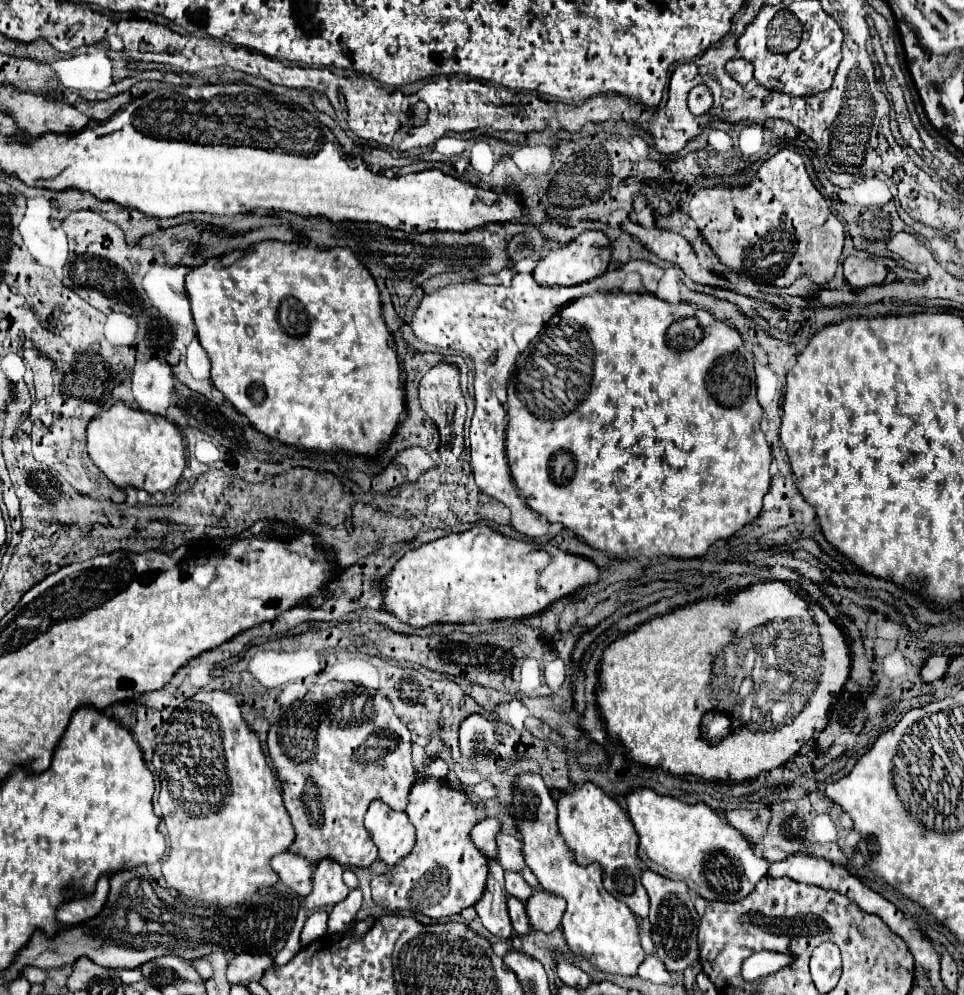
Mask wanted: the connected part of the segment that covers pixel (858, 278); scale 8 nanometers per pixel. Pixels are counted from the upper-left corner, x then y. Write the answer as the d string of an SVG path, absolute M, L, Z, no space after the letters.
M847 256L843 260L843 274L849 286L853 288L865 288L873 284L883 284L887 268L883 264L875 262L861 262L853 256Z

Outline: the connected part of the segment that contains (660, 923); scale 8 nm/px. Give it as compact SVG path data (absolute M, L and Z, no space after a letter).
M651 870L643 872L641 882L651 898L649 922L651 922L651 936L655 942L655 952L663 960L663 964L669 972L681 974L685 968L693 966L699 956L697 954L697 928L699 928L697 910L689 896L689 888L683 882L673 882Z

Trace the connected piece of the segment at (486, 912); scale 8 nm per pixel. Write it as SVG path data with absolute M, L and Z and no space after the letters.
M487 858L487 866L489 866L489 876L487 876L487 886L485 892L479 900L479 904L475 904L477 916L481 920L481 924L499 938L511 938L513 936L513 928L509 922L509 914L507 914L507 892L505 892L505 884L503 884L503 868L499 866L497 860Z

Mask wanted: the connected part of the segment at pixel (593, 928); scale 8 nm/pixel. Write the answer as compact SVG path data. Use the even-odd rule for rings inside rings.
M521 772L515 776L511 790L511 810L515 826L521 834L521 854L525 864L533 870L539 886L547 892L555 892L567 900L567 910L561 920L563 934L573 954L589 960L591 966L613 976L635 976L637 966L643 962L645 952L641 948L635 916L627 904L615 900L603 888L603 876L599 864L579 866L557 832L555 800L545 786L543 778L533 772Z

